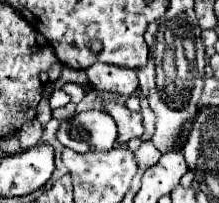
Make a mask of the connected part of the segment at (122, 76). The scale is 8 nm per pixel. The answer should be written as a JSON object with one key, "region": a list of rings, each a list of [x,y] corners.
{"region":[[[95,63],[85,69],[89,83],[99,91],[117,91],[119,95],[131,95],[137,89],[137,71],[119,69],[117,65]]]}

